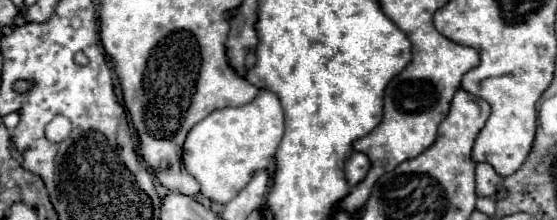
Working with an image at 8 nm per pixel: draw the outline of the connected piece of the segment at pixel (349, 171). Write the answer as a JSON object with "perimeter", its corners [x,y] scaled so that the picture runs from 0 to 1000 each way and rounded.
{"perimeter":[[[636,691],[632,709],[628,709],[628,727],[621,736],[621,809],[625,809],[625,836],[636,855],[639,836],[646,836],[654,809],[657,809],[657,791],[661,791],[661,773],[664,773],[664,718],[657,709],[657,700],[650,700],[650,691]]]}

